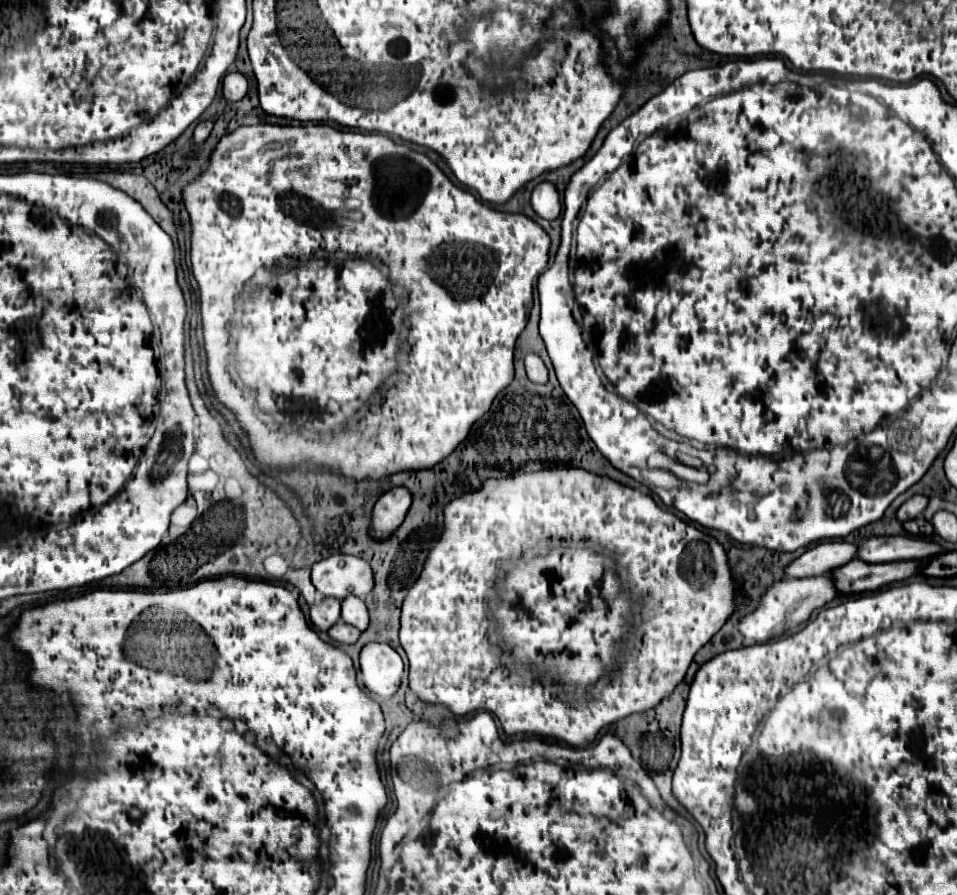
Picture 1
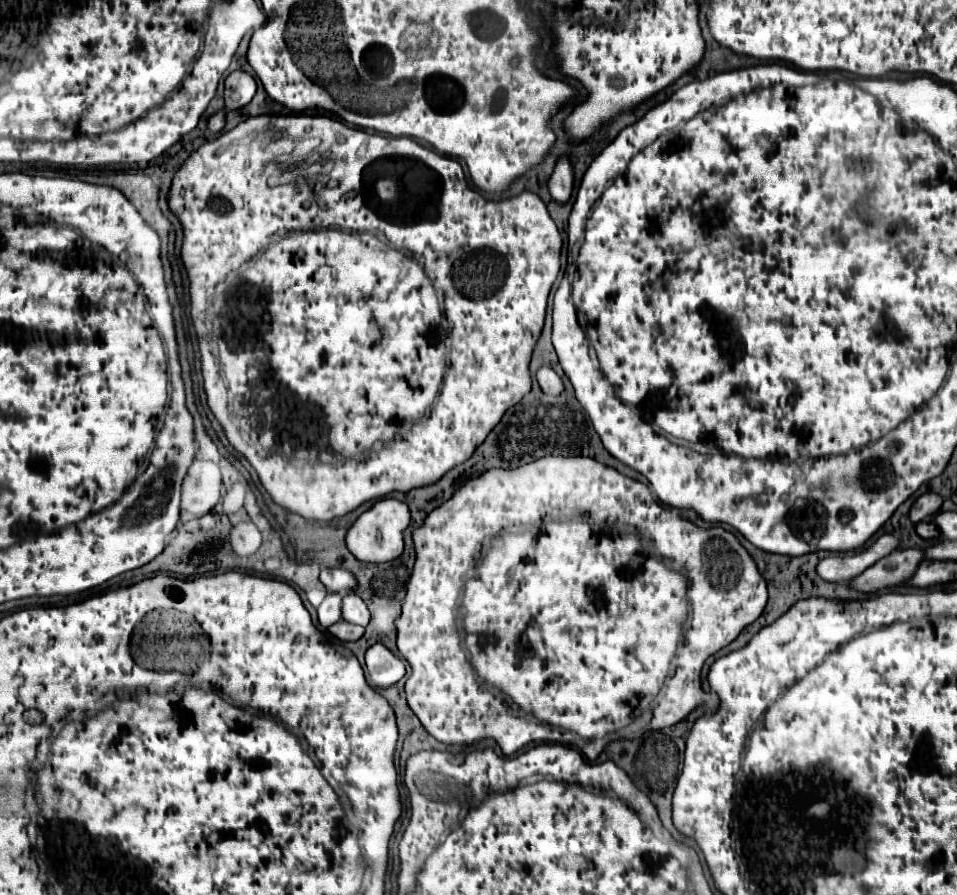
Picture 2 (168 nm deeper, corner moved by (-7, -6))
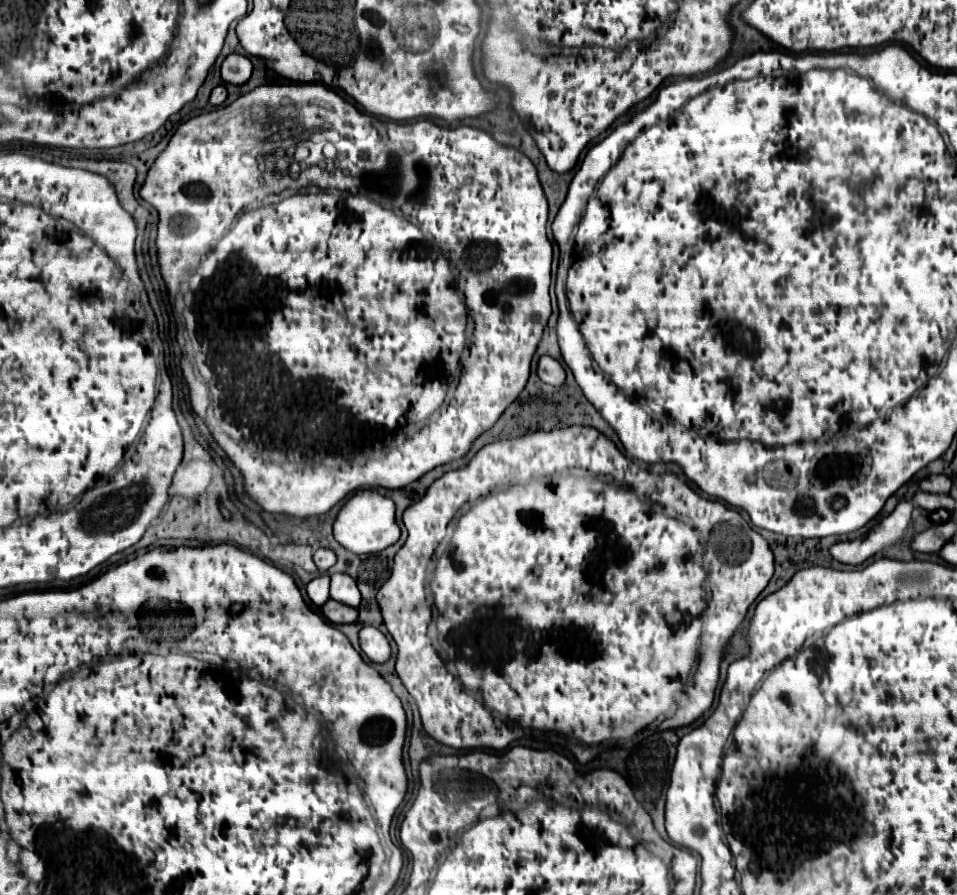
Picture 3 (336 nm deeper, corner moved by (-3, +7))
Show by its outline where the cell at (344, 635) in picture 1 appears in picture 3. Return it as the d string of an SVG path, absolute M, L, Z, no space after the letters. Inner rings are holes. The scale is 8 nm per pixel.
M328 599L324 605L322 605L322 615L334 623L334 625L346 625L346 623L356 623L358 619L358 609L354 607L348 607L344 603L338 603L334 599Z

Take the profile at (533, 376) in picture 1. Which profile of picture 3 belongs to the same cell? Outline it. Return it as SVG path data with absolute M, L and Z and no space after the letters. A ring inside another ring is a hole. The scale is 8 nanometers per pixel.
M544 355L538 361L538 377L548 385L562 385L566 379L566 373L556 359Z

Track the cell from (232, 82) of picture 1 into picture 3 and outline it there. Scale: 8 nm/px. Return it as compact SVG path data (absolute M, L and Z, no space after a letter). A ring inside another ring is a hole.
M230 53L222 61L222 81L226 85L244 85L252 75L252 61L246 55L240 53Z

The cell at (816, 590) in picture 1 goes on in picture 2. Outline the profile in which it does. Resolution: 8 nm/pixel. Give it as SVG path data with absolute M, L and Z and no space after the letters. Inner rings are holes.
M918 548L894 550L892 554L878 560L868 570L864 570L850 584L860 592L876 592L880 588L902 584L914 576L924 556L926 556L924 550L918 550Z

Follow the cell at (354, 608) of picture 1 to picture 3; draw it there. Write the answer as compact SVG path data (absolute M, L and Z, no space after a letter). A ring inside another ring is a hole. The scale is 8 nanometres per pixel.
M332 575L332 585L330 585L330 597L340 601L340 603L348 603L352 607L360 607L362 597L358 591L356 581L350 575Z

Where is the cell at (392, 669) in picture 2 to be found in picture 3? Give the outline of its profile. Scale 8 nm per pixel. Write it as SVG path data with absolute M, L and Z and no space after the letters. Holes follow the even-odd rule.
M362 627L360 629L360 649L372 663L386 663L392 655L390 643L382 631L376 627Z

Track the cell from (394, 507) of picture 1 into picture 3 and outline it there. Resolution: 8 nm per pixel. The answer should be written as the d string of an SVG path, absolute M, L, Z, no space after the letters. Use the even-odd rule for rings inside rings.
M360 489L344 503L336 521L334 521L334 537L336 541L352 553L378 553L386 547L394 545L400 537L400 527L396 523L396 505L394 501L376 489Z

